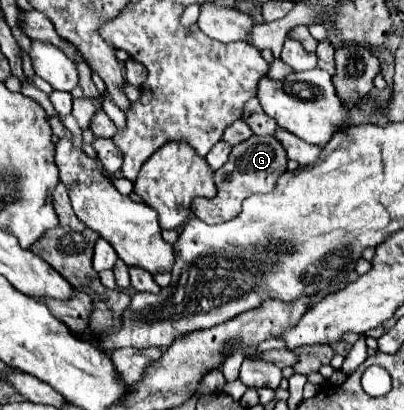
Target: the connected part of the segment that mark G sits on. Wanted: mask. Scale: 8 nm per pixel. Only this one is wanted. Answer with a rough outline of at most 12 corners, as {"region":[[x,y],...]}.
{"region":[[250,136],[214,172],[214,200],[192,202],[196,218],[220,224],[242,200],[272,192],[288,156],[274,136]]}

